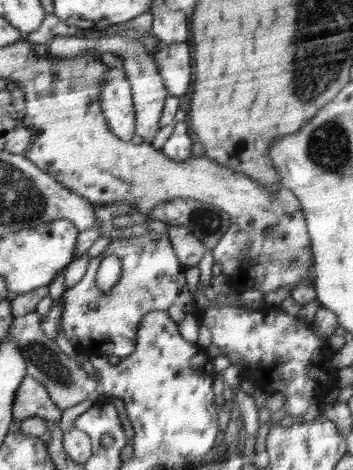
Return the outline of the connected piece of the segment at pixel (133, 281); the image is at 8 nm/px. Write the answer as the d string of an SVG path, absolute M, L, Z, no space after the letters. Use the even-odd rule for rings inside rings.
M150 231L134 238L118 238L112 240L102 253L95 258L90 258L88 268L82 279L73 287L65 288L63 293L64 306L62 306L61 328L64 330L68 341L74 345L79 355L94 355L105 359L109 355L118 355L123 358L132 354L136 349L139 337L140 321L144 315L152 311L166 311L172 321L176 323L180 335L188 341L195 343L198 339L199 321L196 317L197 297L193 294L185 278L186 267L178 260L176 252L170 243L167 232ZM116 256L120 259L121 272L118 282L110 290L102 290L96 283L98 266L104 258Z

